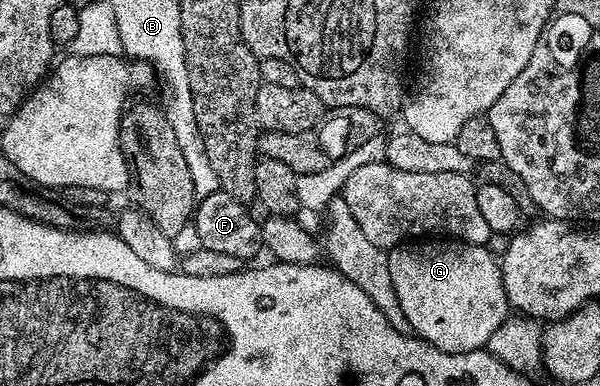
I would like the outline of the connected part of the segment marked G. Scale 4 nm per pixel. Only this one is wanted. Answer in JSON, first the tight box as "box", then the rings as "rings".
{"box":[387,239,510,353],"rings":[[[416,239],[411,243],[401,243],[387,250],[388,262],[390,263],[390,283],[394,283],[394,295],[398,295],[398,303],[402,303],[402,315],[410,323],[412,333],[421,337],[426,343],[438,347],[447,353],[469,353],[475,349],[485,348],[487,341],[494,331],[510,316],[510,306],[506,299],[506,287],[502,283],[502,271],[497,254],[492,253],[483,245],[466,245],[455,239]]]}

